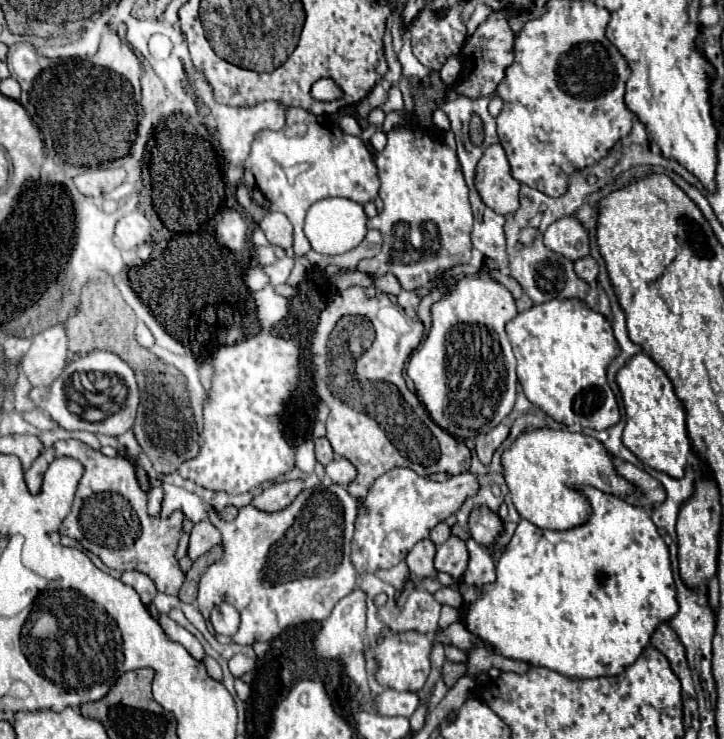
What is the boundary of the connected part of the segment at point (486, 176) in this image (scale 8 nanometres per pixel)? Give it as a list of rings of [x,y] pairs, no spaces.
[[[492,144],[484,150],[484,156],[476,168],[474,182],[482,202],[494,212],[506,216],[518,210],[520,182],[512,178],[506,152],[500,144]]]

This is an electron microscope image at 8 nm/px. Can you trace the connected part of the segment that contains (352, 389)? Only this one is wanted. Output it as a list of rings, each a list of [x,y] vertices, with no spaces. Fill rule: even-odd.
[[[350,286],[340,290],[332,304],[322,310],[312,338],[316,392],[322,402],[330,406],[326,438],[334,452],[350,460],[358,470],[358,476],[348,484],[348,490],[356,500],[366,498],[374,480],[396,466],[406,466],[420,476],[436,472],[452,476],[466,472],[472,464],[472,454],[466,444],[454,440],[434,424],[418,396],[408,390],[404,364],[412,350],[422,342],[422,334],[410,334],[408,328],[400,326],[398,312],[388,318],[386,314],[392,306],[394,304],[384,292],[370,298],[362,286]],[[384,362],[388,364],[388,378],[370,382],[372,378],[382,376]]]

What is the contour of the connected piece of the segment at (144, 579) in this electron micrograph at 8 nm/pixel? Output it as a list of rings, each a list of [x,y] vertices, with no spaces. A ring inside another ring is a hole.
[[[124,572],[122,574],[122,582],[124,584],[128,584],[128,586],[132,586],[138,594],[140,594],[140,600],[148,606],[150,602],[152,602],[152,598],[156,596],[156,586],[154,586],[154,582],[146,576],[146,574],[142,574],[142,572]]]

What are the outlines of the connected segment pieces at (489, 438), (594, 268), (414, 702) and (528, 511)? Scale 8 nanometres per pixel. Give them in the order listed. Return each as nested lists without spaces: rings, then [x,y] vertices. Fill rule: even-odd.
[[[500,424],[500,426],[496,426],[492,432],[478,436],[478,438],[476,438],[478,458],[480,458],[484,464],[490,464],[494,452],[496,452],[498,446],[508,438],[508,434],[510,434],[510,426]]]
[[[586,256],[586,258],[580,258],[578,262],[574,262],[574,270],[582,280],[594,282],[598,276],[598,262],[592,256]]]
[[[386,690],[378,698],[374,698],[374,704],[376,704],[378,714],[382,714],[382,716],[410,718],[418,708],[420,698],[418,698],[418,692],[410,692],[410,690],[404,690],[404,692]]]
[[[548,428],[524,432],[512,448],[502,454],[502,464],[518,514],[546,530],[570,530],[570,526],[582,526],[582,522],[590,518],[590,502],[586,502],[582,490],[576,490],[574,486],[594,486],[618,498],[636,492],[636,486],[618,474],[614,460],[606,454],[602,442],[580,432]]]

